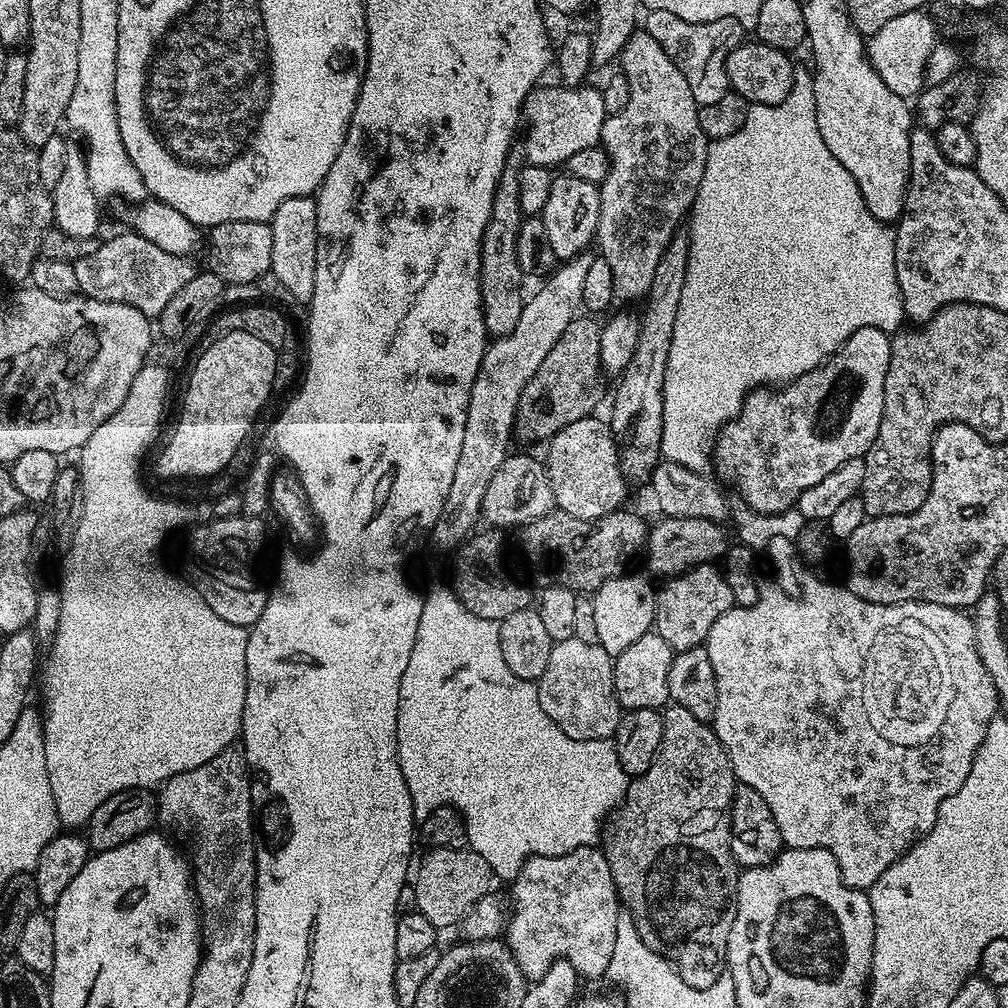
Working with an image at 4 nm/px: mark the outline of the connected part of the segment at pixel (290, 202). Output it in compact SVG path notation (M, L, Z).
M313 197L286 199L271 218L273 253L271 268L289 297L294 301L311 303L314 279L317 277L317 204Z

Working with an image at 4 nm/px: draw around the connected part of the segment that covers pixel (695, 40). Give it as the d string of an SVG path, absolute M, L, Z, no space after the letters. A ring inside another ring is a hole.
M650 10L650 12L656 16L656 20L660 20L660 24L656 24L656 28L660 28L660 36L652 37L682 70L696 104L702 106L718 102L730 90L724 64L729 54L743 43L745 25L736 18L718 18L708 23L688 23L684 20L684 48L668 48L668 32L672 32L672 24L668 24L668 20L676 20L678 16L670 10ZM708 48L712 48L712 60L696 60L696 56L700 56L700 52L708 52ZM684 56L692 56L692 60L684 60Z

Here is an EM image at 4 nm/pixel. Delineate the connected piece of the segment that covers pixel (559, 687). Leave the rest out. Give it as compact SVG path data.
M572 637L553 643L550 659L536 685L539 705L567 737L576 741L611 739L622 715L613 686L613 657L597 643Z

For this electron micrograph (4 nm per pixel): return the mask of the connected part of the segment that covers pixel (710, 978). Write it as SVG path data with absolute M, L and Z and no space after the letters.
M677 704L665 707L662 715L664 729L658 754L650 770L629 783L618 810L611 813L602 851L614 878L616 895L634 926L638 926L642 942L671 962L682 982L692 988L709 988L725 975L730 926L734 926L736 917L736 891L742 869L732 853L730 809L738 781L711 723L694 718L690 710Z

